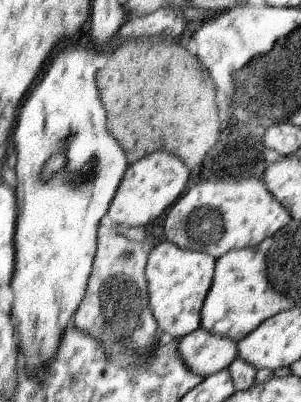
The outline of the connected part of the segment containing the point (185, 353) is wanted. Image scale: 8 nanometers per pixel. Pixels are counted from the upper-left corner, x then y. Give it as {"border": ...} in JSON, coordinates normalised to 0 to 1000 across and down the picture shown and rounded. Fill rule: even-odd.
{"border":[[[658,813],[645,826],[591,843],[591,886],[645,930],[684,940],[761,915],[791,888],[787,853]]]}

